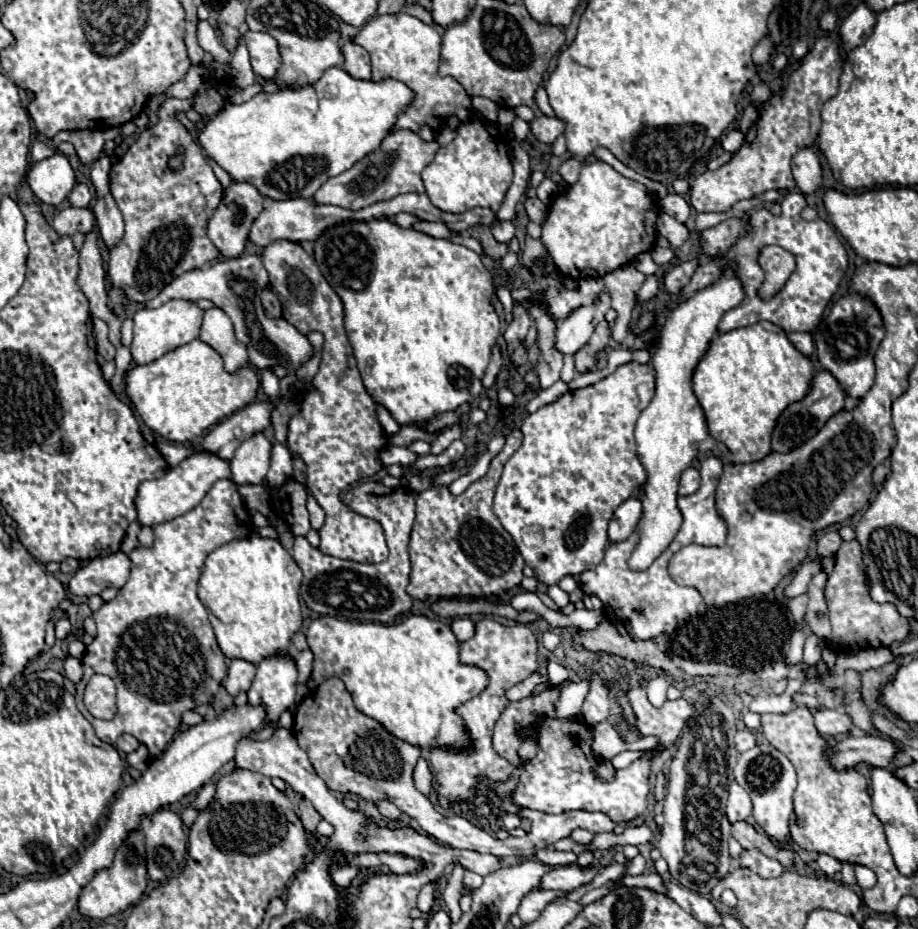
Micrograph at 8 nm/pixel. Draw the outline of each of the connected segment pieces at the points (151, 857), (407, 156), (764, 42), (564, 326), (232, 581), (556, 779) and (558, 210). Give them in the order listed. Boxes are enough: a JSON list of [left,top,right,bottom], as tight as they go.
[[140,808,186,882],[312,130,438,210],[752,34,774,64],[554,298,610,356],[198,536,302,664],[492,686,652,822],[542,160,660,280]]

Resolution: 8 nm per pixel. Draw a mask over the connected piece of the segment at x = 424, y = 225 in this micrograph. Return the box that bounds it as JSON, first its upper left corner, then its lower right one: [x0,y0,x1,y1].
[412,220,450,238]

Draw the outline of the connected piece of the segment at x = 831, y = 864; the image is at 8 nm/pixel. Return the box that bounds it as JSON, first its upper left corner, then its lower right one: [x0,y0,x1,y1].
[816,854,842,878]

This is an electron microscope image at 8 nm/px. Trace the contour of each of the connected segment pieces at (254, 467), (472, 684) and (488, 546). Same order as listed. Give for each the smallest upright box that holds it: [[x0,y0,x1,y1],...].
[[230,432,272,484],[306,614,488,748],[408,428,524,600]]

